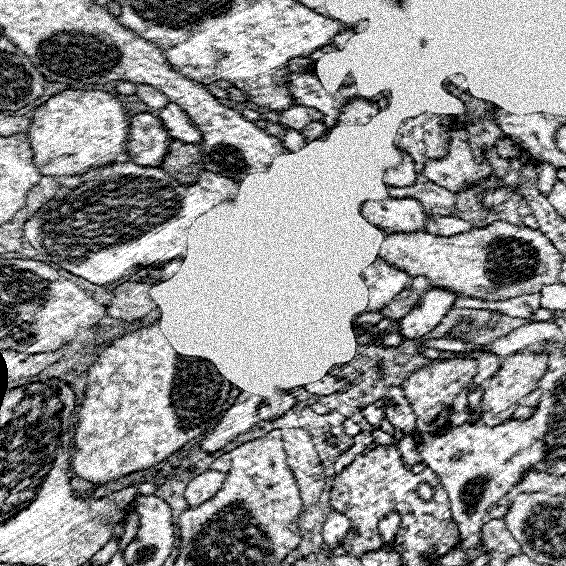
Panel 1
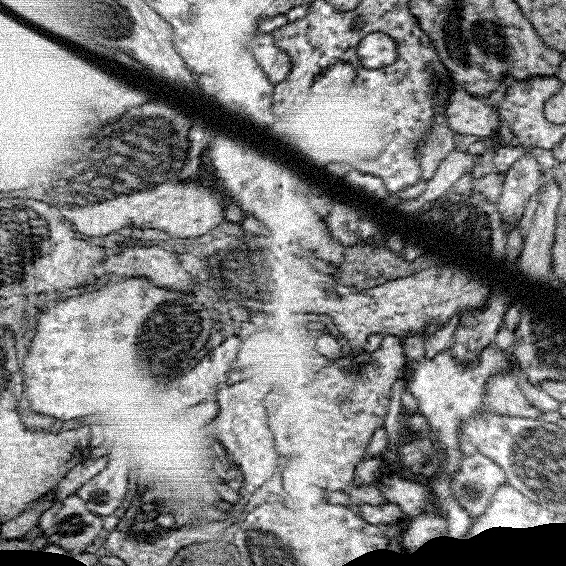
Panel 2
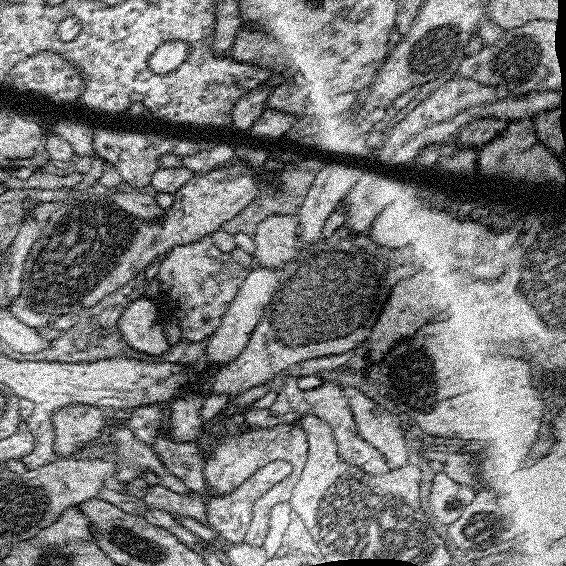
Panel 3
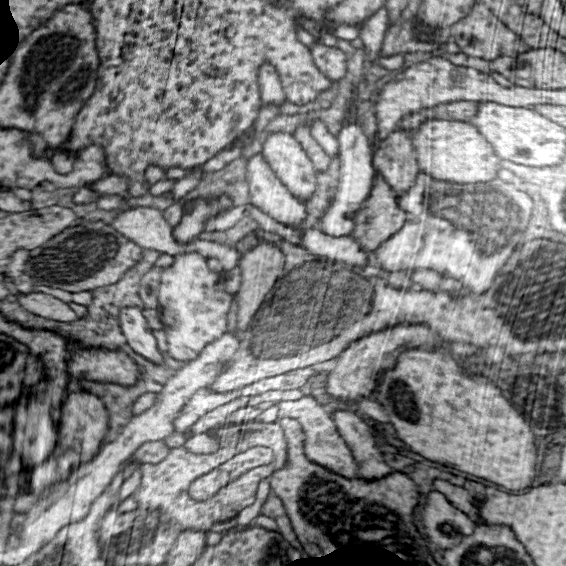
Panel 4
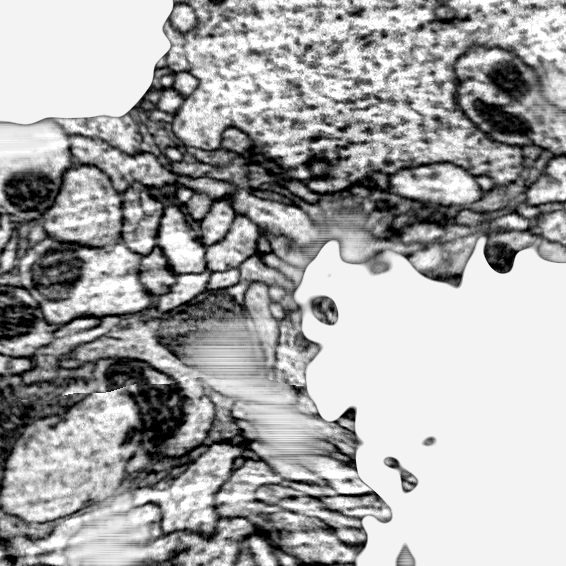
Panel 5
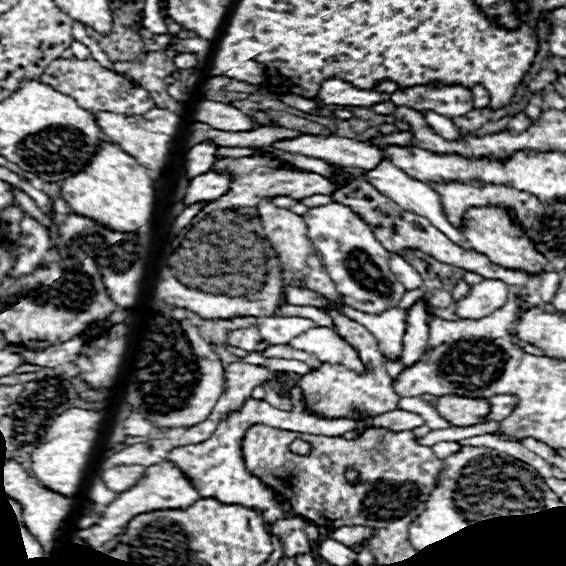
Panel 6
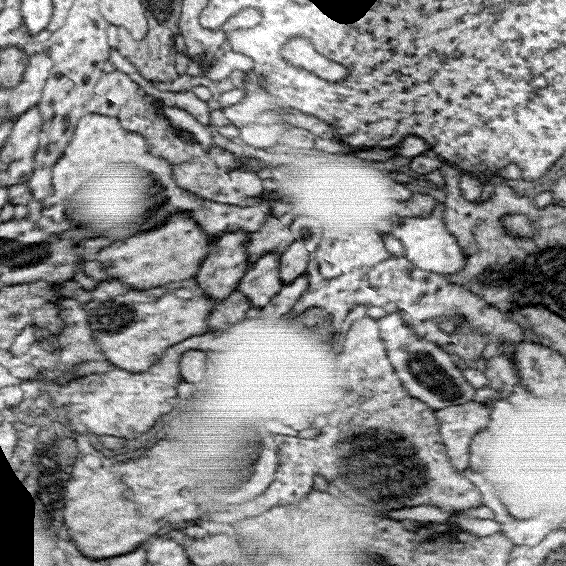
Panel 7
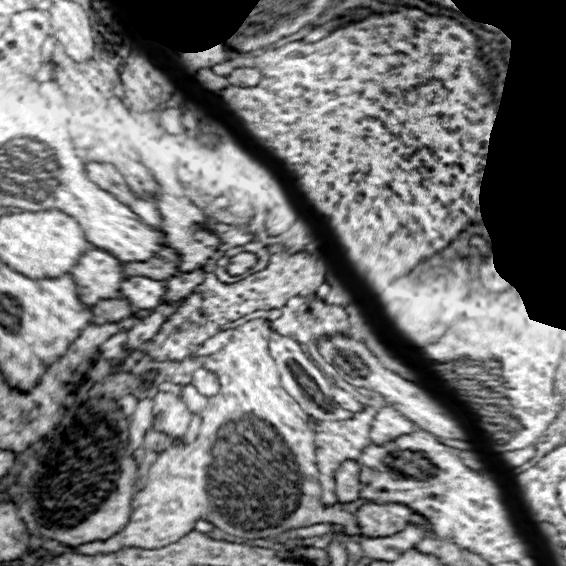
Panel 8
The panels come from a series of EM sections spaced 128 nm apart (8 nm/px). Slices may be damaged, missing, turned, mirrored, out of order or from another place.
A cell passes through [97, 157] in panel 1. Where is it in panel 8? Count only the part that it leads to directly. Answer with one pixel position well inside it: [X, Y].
[38, 244]

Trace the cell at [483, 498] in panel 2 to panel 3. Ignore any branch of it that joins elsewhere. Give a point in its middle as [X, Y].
[131, 542]

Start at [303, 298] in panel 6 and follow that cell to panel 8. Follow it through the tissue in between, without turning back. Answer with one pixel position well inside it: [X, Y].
[207, 384]

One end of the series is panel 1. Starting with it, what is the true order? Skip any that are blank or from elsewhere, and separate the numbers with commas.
1, 2, 3, 4, 5, 6, 7, 8

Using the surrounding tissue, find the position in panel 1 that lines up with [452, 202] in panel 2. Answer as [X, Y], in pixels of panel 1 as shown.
[494, 227]

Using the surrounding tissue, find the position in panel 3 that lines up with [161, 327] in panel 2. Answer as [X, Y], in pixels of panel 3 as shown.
[413, 358]

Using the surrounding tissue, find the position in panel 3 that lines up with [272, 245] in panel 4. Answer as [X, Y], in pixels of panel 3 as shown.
[280, 231]

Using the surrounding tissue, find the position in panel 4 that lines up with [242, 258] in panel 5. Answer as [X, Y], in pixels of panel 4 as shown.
[278, 227]

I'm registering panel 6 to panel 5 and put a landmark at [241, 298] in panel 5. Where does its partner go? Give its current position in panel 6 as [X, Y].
[243, 208]

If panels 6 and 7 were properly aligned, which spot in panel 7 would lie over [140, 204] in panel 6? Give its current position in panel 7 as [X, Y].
[188, 250]

